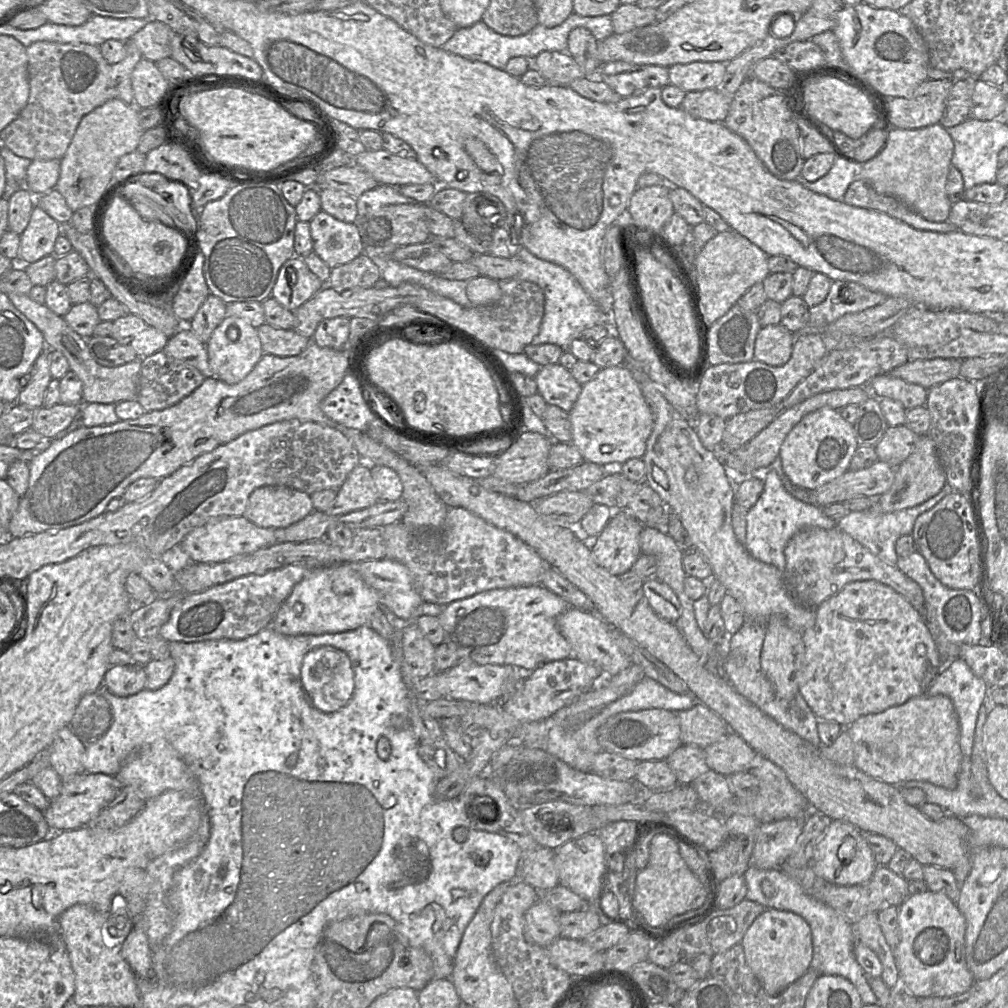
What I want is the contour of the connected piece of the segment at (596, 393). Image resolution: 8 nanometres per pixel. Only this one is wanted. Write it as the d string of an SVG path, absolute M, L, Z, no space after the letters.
M626 365L602 368L591 381L582 385L578 399L569 412L569 419L572 429L571 443L580 451L584 461L608 469L616 469L632 458L642 459L654 425L653 413Z

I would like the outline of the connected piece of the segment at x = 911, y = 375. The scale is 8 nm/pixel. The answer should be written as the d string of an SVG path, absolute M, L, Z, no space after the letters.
M942 358L914 360L894 368L888 374L929 390L947 380L960 377L962 361Z

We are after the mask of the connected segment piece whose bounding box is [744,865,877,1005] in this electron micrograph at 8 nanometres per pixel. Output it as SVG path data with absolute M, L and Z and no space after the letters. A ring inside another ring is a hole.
M750 865L744 873L745 882L747 884L747 893L745 899L757 902L767 908L774 908L793 912L801 916L809 925L812 935L813 954L810 963L810 970L814 970L819 975L839 975L848 979L857 989L863 1004L876 1004L877 997L873 993L868 982L868 976L863 971L856 960L854 954L855 937L852 931L851 923L836 909L819 901L805 892L800 883L785 874L780 868L762 869L754 865ZM764 879L770 880L775 887L775 893L772 897L766 897L761 890L761 883Z

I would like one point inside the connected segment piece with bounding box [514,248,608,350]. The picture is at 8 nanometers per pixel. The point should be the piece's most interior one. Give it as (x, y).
(568, 310)

